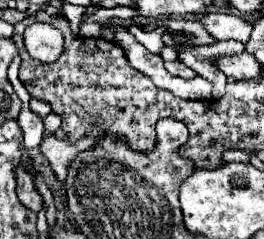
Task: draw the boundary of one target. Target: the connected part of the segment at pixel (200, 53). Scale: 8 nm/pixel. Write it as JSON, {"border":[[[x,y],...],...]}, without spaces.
{"border":[[[224,41],[224,43],[212,43],[206,47],[194,47],[194,49],[186,49],[180,51],[178,57],[182,63],[186,63],[190,69],[194,69],[200,77],[206,77],[208,81],[214,83],[214,97],[222,97],[224,95],[224,87],[226,87],[226,77],[224,73],[220,73],[220,69],[216,69],[216,57],[220,55],[236,55],[236,53],[244,52],[244,45],[238,41]]]}

